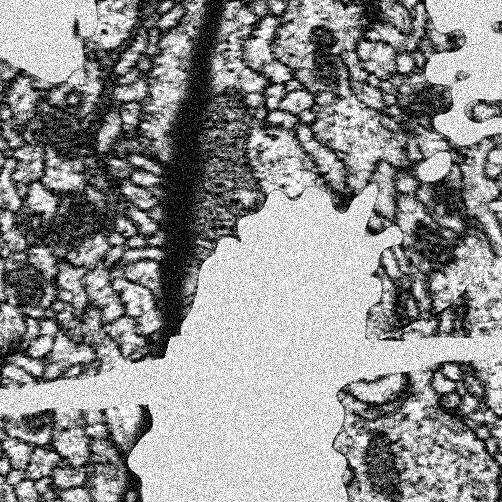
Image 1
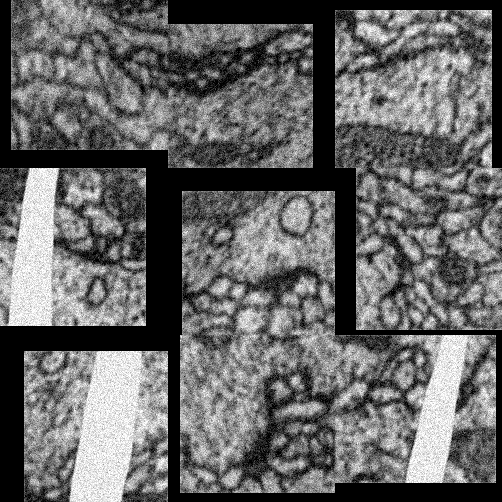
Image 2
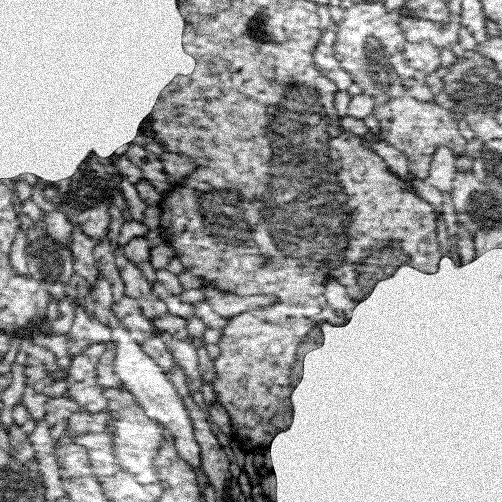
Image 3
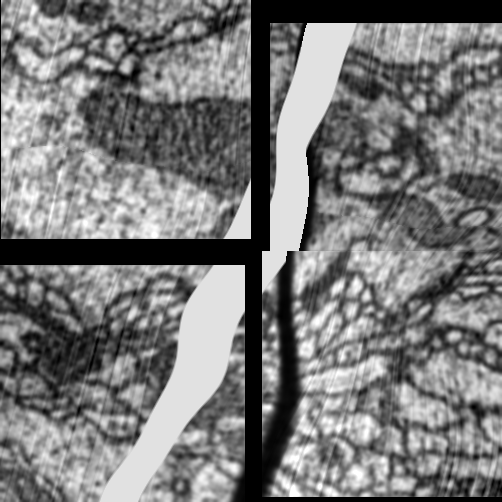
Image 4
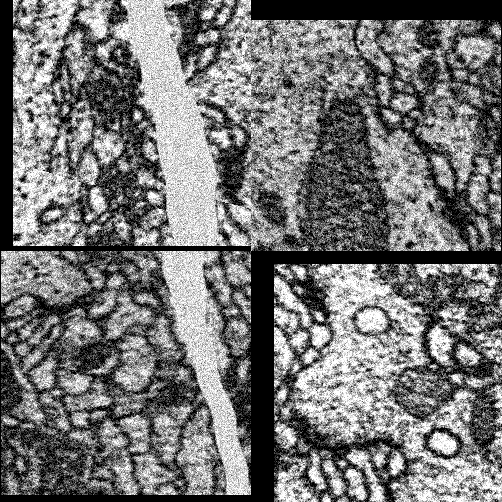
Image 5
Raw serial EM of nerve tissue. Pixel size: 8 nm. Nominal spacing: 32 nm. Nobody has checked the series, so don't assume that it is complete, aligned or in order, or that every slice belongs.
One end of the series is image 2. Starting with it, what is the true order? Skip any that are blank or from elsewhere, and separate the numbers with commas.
2, 5, 4, 1, 3

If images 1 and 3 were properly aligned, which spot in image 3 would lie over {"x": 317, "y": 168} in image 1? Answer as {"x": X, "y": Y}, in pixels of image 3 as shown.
{"x": 385, "y": 163}

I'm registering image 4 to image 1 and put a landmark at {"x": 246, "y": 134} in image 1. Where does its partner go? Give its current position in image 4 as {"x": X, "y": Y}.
{"x": 136, "y": 98}

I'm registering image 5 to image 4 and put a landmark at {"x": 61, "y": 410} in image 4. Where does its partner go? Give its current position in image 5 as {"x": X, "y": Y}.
{"x": 60, "y": 97}

